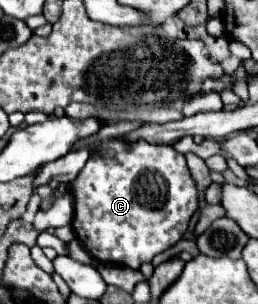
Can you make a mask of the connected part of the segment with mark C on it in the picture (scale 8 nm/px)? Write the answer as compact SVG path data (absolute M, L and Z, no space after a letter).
M110 140L98 156L86 162L72 184L76 238L94 260L124 264L132 270L174 246L198 208L198 192L186 158L172 146L156 146L144 140L132 146Z

